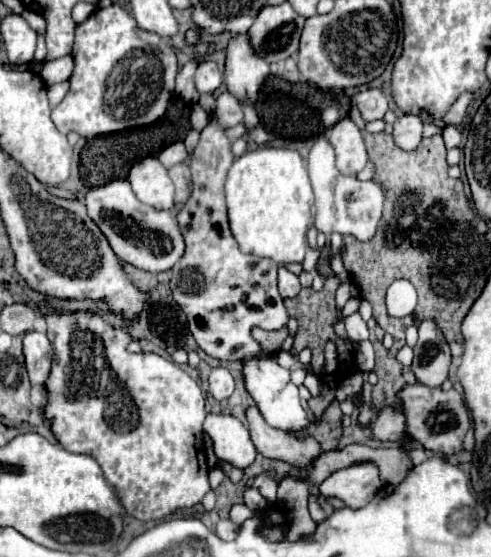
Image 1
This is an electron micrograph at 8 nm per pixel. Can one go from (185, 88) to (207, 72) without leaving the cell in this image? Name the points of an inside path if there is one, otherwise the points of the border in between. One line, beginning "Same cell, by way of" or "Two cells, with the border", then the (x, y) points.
Two cells, with the border (196, 63), (194, 85), (201, 94)

